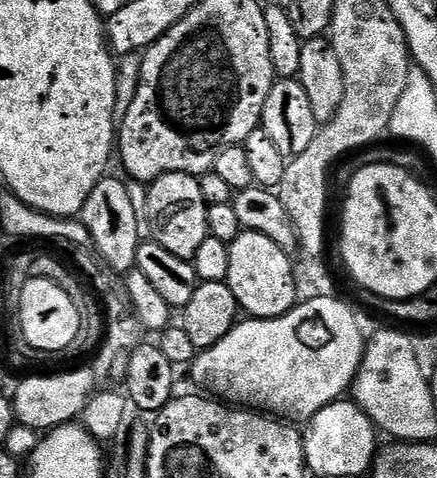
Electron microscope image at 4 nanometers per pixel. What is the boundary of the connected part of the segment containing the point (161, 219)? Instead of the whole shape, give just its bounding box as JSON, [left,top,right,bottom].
[148,172,211,262]

